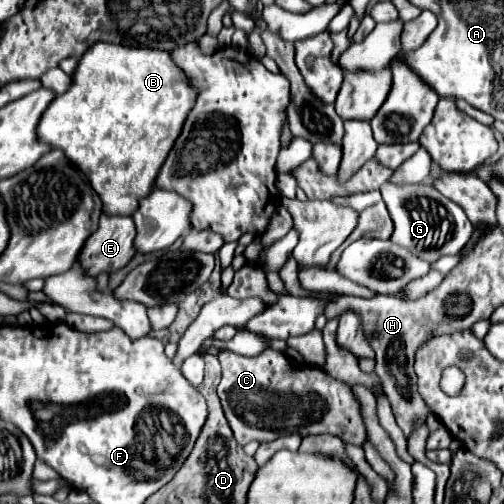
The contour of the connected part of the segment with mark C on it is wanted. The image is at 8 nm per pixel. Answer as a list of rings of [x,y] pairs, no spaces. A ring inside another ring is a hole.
[[[220,349],[218,361],[222,365],[218,397],[240,445],[252,439],[266,443],[290,433],[302,437],[332,433],[354,445],[366,441],[366,425],[358,399],[346,383],[330,377],[324,369],[312,365],[294,367],[284,353],[274,349],[266,349],[256,357],[242,357]]]

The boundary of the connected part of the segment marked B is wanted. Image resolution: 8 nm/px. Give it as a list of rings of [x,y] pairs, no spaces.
[[[100,41],[80,59],[72,77],[72,87],[56,97],[44,111],[38,125],[38,137],[54,149],[62,149],[66,157],[88,175],[102,199],[104,213],[132,215],[134,209],[138,209],[140,199],[150,195],[156,175],[182,131],[182,121],[186,121],[186,113],[194,107],[196,95],[198,91],[178,65],[174,65],[170,53]]]

